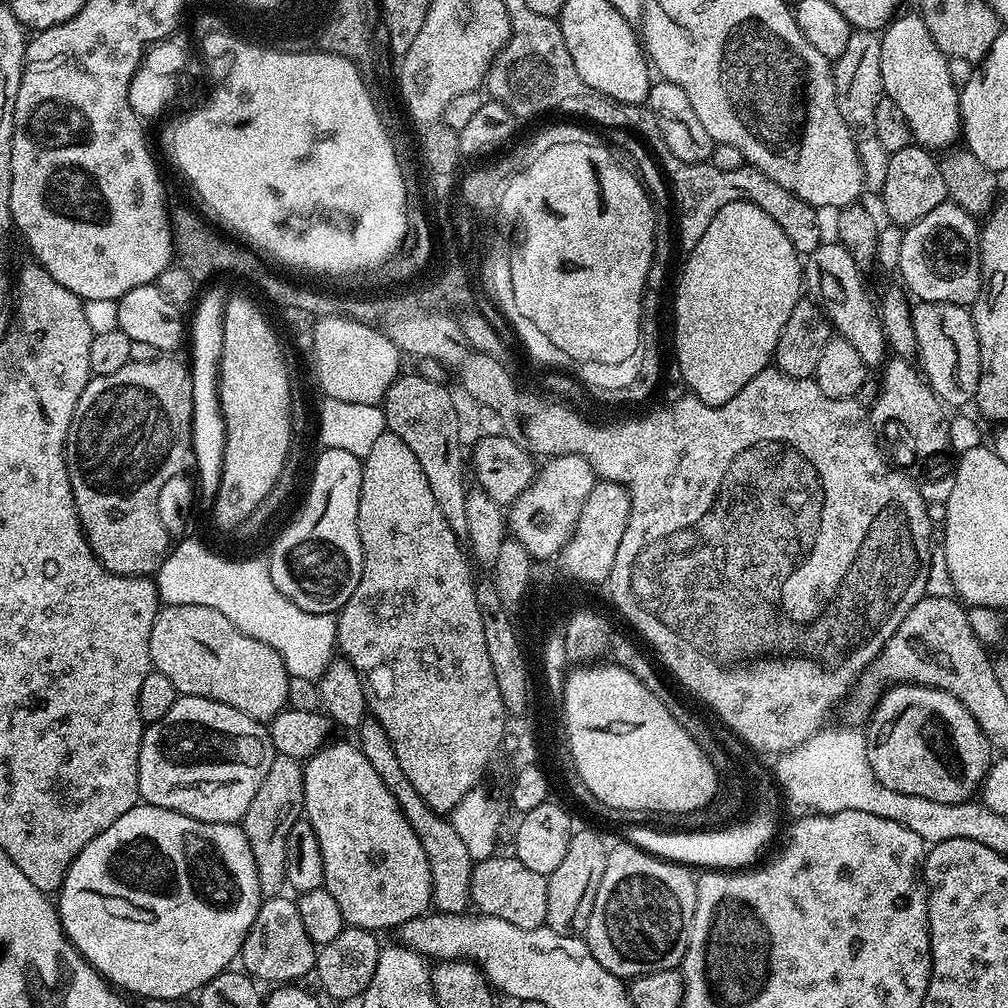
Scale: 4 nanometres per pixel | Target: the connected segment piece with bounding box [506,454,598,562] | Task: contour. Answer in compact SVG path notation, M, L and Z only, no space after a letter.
M561 454L553 456L548 464L537 471L532 485L507 509L506 519L511 535L531 556L539 562L547 556L555 557L566 541L572 537L578 514L586 502L590 490L598 479L585 456Z

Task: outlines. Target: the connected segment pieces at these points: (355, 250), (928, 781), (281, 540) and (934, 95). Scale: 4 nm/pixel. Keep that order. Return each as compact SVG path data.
M243 42L240 46L234 46L227 49L226 56L229 56L232 61L227 61L226 71L223 73L222 79L217 84L216 100L210 102L205 99L201 108L193 107L185 120L180 120L176 124L176 129L172 132L172 156L176 159L178 167L184 171L184 176L190 183L196 187L196 192L237 232L240 236L245 236L252 244L257 244L260 248L265 248L268 252L273 252L278 259L284 264L289 264L292 268L305 268L308 272L325 272L328 276L336 276L339 272L356 272L359 268L371 268L376 270L380 264L386 262L392 256L397 255L401 251L404 237L408 234L408 223L406 222L406 193L402 180L402 171L399 169L398 161L395 157L395 149L392 147L390 138L387 136L387 131L383 128L382 120L379 118L378 110L375 108L374 102L367 93L367 88L364 85L364 79L360 77L359 70L352 65L346 58L336 56L332 52L323 50L315 50L316 52L302 52L303 50L281 50L276 46L265 46L253 42Z
M893 684L871 709L872 721L866 727L868 757L874 770L874 778L898 794L914 794L918 798L930 798L930 802L963 804L981 791L989 768L994 763L994 749L986 734L974 722L970 710L958 702L956 696L922 684Z
M324 448L316 460L316 469L312 472L312 485L308 488L308 497L304 500L304 509L281 530L272 544L272 553L266 556L270 578L274 578L274 586L282 590L290 602L294 602L302 610L314 614L336 614L344 607L344 603L354 594L354 586L358 586L358 578L362 578L364 555L362 542L358 534L358 498L362 486L361 457L346 454L346 450Z
M901 11L893 16L880 36L884 96L895 102L898 110L902 110L912 131L913 141L919 147L948 150L962 136L960 93L954 82L950 82L948 57L942 50L938 50L930 30L926 30L926 22L919 11L911 11Z

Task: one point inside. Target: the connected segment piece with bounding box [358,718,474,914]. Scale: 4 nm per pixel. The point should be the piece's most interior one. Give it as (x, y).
(451, 864)

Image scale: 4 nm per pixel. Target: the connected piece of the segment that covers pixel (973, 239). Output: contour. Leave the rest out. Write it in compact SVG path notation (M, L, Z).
M945 202L930 210L926 218L907 225L898 275L904 279L903 287L913 297L916 295L917 301L972 305L980 292L980 229L977 221L956 204Z

